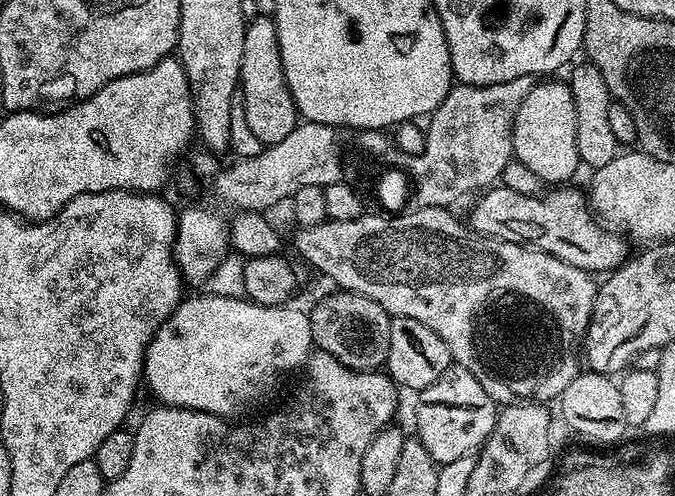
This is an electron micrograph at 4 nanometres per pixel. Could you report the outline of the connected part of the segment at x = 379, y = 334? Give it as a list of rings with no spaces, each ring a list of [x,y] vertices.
[[[332,290],[329,296],[322,297],[310,308],[308,317],[313,345],[338,358],[342,366],[355,372],[374,372],[387,365],[392,317],[378,302],[374,302],[374,298],[347,290]]]

